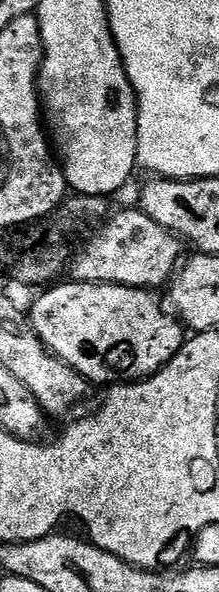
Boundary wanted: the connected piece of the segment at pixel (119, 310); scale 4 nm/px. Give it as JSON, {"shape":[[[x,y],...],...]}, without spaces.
{"shape":[[[63,281],[40,293],[44,294],[29,309],[29,325],[49,353],[72,366],[88,383],[142,382],[183,347],[185,327],[165,306],[163,311],[158,293],[117,284]]]}

